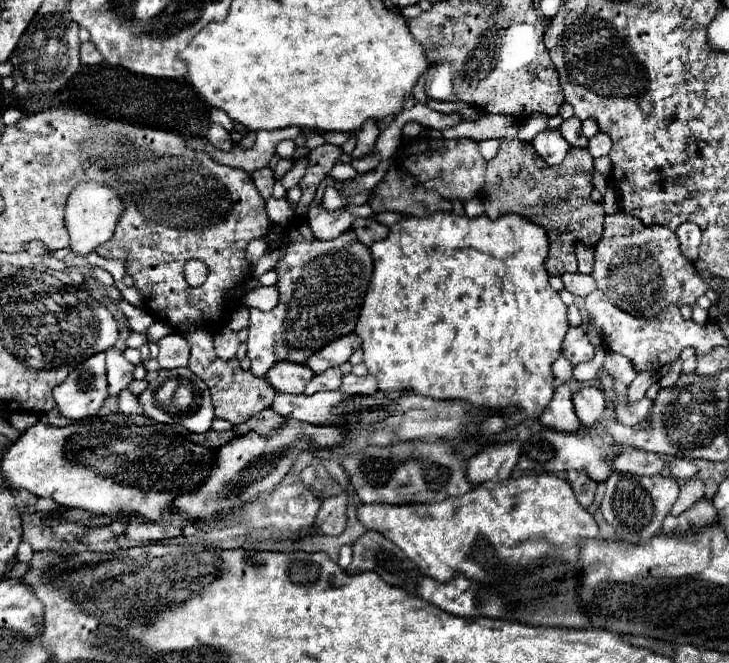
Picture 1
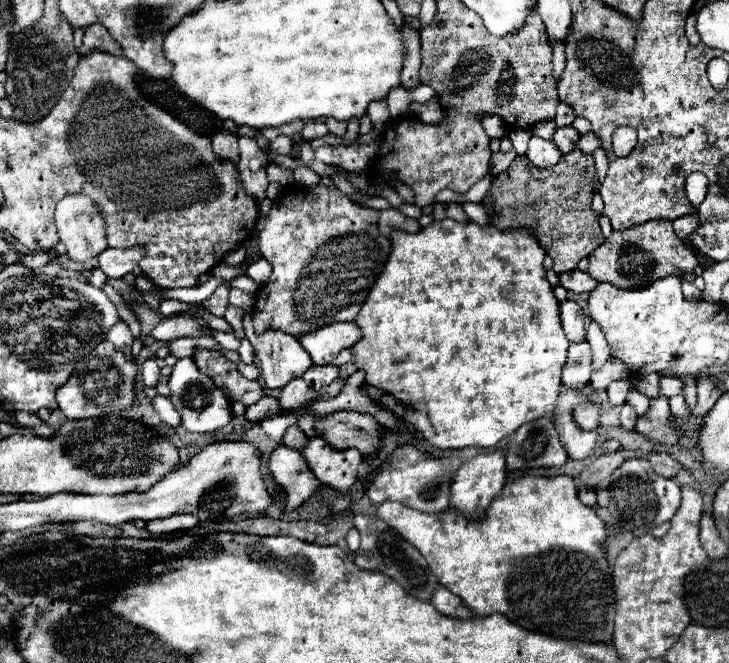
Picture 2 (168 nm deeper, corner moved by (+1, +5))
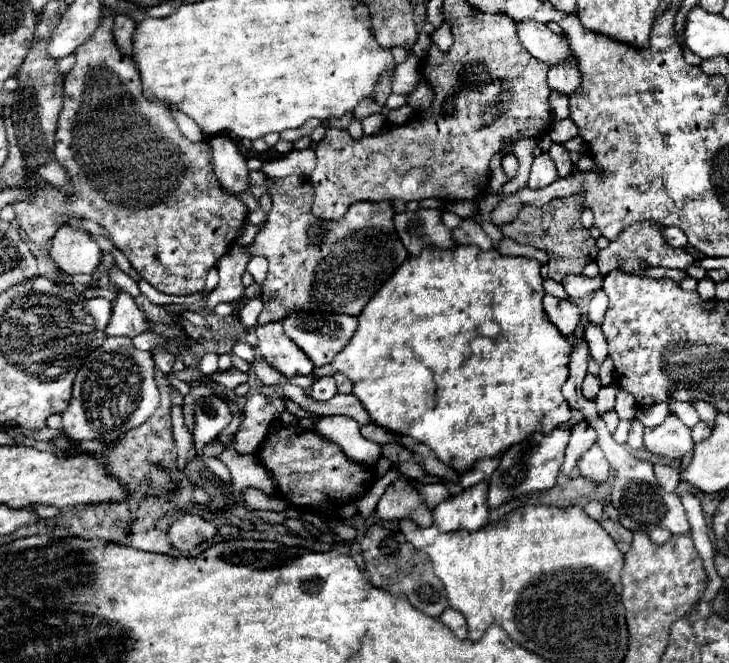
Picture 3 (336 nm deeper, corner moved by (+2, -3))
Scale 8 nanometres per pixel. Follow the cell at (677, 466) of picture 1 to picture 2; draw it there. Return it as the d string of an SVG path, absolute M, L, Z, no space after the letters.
M653 452L649 456L649 462L651 462L651 468L655 468L655 472L659 472L659 476L667 476L667 478L673 478L681 468L681 464L665 452Z

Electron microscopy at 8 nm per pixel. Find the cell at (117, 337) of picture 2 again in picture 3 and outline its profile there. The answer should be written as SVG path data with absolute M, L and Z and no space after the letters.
M122 292L114 304L112 318L110 318L110 324L106 328L106 334L108 336L130 336L130 338L134 338L148 328L150 328L150 322L146 320L144 312L134 304L130 294Z

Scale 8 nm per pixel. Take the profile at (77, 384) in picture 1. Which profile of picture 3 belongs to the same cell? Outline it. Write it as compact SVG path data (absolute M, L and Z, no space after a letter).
M108 336L102 348L94 350L94 356L78 370L70 404L62 412L64 432L70 440L116 440L156 412L160 394L154 382L154 364L146 358L150 358L148 352L136 350L124 336Z

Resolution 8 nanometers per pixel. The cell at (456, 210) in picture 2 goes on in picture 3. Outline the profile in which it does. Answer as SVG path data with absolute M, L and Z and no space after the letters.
M472 218L462 220L460 226L456 230L452 230L452 236L458 244L476 244L482 250L490 250L492 248L492 240L484 234L484 230L480 228L478 222L474 222Z

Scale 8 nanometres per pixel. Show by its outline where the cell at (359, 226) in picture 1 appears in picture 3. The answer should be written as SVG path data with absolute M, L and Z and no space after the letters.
M416 210L396 214L394 228L410 256L416 256L426 246L450 248L454 244L450 230L440 222L440 210Z

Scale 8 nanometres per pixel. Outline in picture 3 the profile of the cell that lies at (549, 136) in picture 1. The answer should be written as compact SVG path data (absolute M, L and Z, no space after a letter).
M548 152L538 154L532 162L532 168L530 168L528 186L530 188L544 188L544 186L552 184L554 180L558 180L558 174L554 168L554 162L550 160L550 154Z

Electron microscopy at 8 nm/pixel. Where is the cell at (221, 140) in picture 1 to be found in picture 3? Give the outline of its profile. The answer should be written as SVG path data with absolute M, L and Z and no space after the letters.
M214 136L210 140L212 146L212 164L214 174L218 176L220 184L236 194L248 188L248 166L246 158L240 154L236 144L230 136Z

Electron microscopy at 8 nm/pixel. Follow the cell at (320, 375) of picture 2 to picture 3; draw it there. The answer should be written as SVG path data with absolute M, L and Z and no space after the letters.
M320 378L314 386L312 386L312 390L310 390L310 396L314 398L314 400L330 400L332 396L336 396L336 382L334 382L334 378Z

